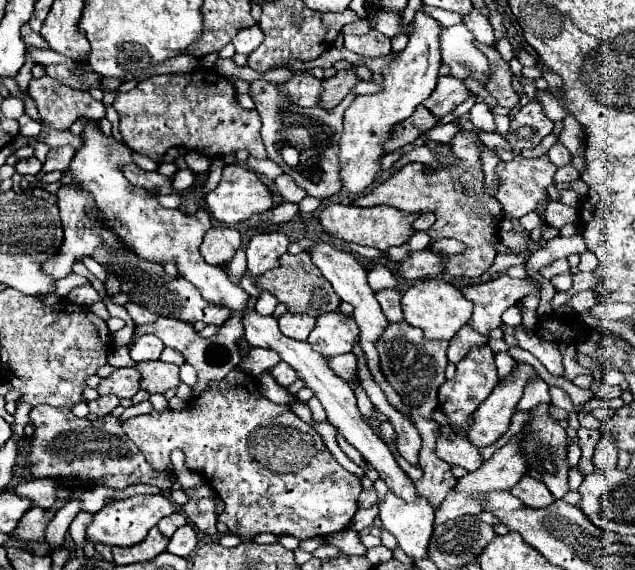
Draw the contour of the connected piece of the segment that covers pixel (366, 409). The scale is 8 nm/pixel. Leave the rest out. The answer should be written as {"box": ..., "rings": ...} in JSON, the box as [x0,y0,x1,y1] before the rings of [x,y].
{"box":[353,385,379,427],"rings":[[[357,385],[357,387],[353,387],[353,391],[355,393],[355,396],[357,398],[357,407],[359,409],[359,413],[364,415],[365,417],[369,417],[369,421],[377,427],[379,425],[379,421],[375,420],[373,418],[373,404],[367,394],[365,393],[365,390],[361,385]]]}

